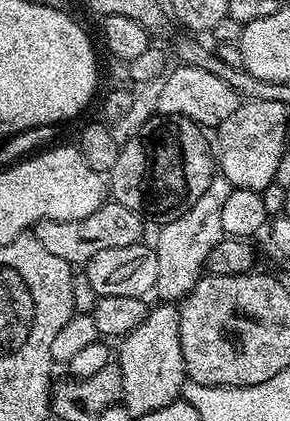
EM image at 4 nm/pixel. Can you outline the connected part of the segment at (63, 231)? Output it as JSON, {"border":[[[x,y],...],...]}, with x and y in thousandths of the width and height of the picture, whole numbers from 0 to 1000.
{"border":[[[383,473],[362,475],[338,501],[297,511],[297,520],[241,520],[238,525],[134,525],[117,537],[117,561],[159,596],[200,606],[200,615],[228,615],[255,634],[300,632],[338,596],[379,596],[379,587],[448,587],[486,580],[497,553],[500,518],[479,506],[448,501],[448,492],[421,492],[421,482]]]}

